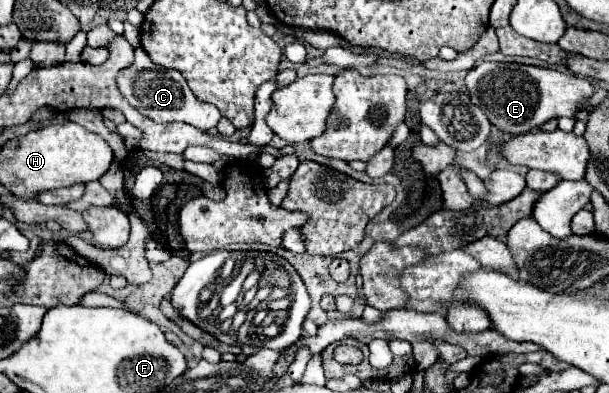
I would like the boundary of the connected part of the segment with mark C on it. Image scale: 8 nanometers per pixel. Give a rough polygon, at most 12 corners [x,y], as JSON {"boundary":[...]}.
{"boundary":[[146,51],[116,75],[126,101],[156,123],[216,127],[220,111],[194,99],[178,71]]}

